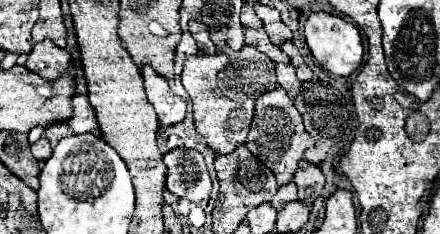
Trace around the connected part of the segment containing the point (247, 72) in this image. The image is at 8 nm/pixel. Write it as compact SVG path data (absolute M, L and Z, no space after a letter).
M212 31L210 37L212 43L228 55L228 65L218 73L218 87L228 99L240 103L246 99L254 101L262 93L278 87L274 73L276 65L266 55L260 55L258 49L244 45L234 53L218 31Z

